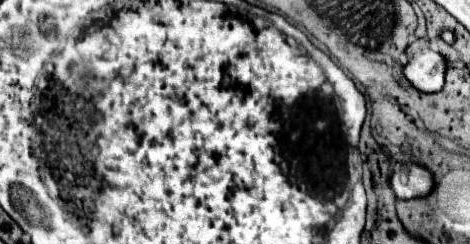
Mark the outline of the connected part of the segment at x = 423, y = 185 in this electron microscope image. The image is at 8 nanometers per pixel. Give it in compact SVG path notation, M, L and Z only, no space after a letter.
M402 164L390 178L390 186L400 200L424 196L432 188L432 174L416 164Z

